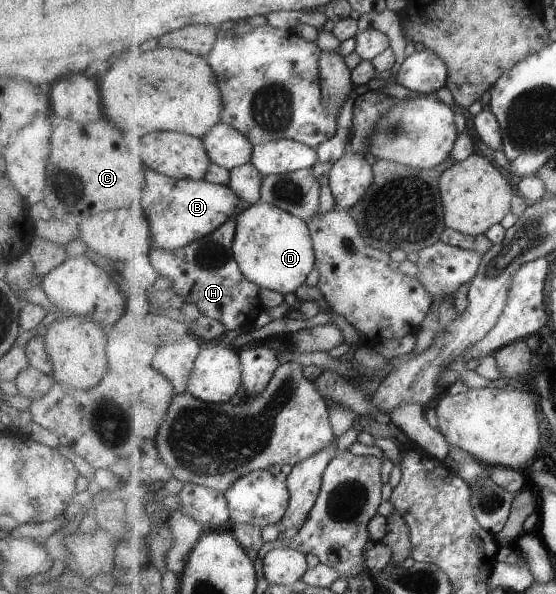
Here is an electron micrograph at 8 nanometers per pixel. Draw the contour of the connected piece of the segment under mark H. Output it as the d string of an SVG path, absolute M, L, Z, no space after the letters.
M238 214L210 236L202 237L182 249L152 249L148 254L160 276L171 279L173 291L186 297L186 303L196 306L202 315L220 321L227 331L252 328L256 317L264 311L259 299L261 288L242 274L233 253L234 237L237 234L236 217Z

